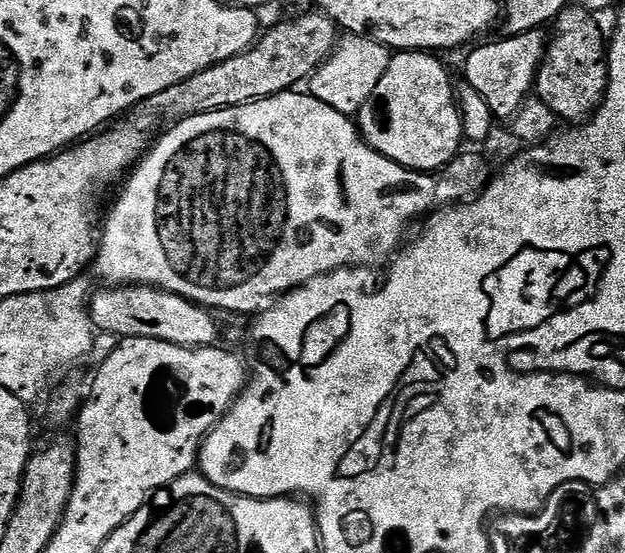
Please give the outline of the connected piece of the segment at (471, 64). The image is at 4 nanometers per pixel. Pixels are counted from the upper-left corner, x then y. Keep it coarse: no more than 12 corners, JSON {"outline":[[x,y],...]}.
{"outline":[[544,29],[477,47],[466,85],[498,120],[534,91]]}

